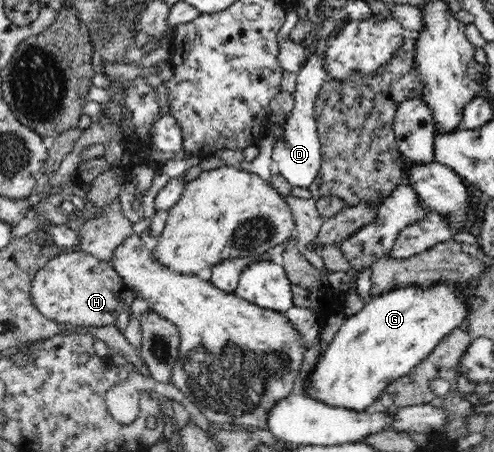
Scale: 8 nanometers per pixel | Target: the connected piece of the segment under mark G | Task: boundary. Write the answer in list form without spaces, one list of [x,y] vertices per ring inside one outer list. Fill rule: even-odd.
[[[436,283],[430,286],[403,286],[372,297],[356,314],[346,317],[328,348],[314,365],[304,392],[330,406],[355,411],[369,408],[393,380],[412,371],[433,348],[455,327],[469,319],[469,305],[461,290],[453,284]]]

